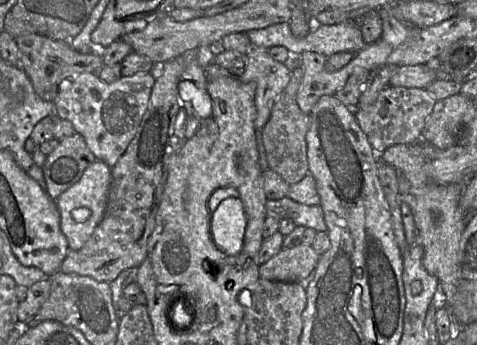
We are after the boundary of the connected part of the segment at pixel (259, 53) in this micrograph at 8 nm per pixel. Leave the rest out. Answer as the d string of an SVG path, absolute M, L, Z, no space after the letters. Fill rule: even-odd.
M252 46L246 54L245 68L240 81L255 82L256 130L262 130L270 118L279 95L290 81L291 71L285 63L271 58L268 49Z

